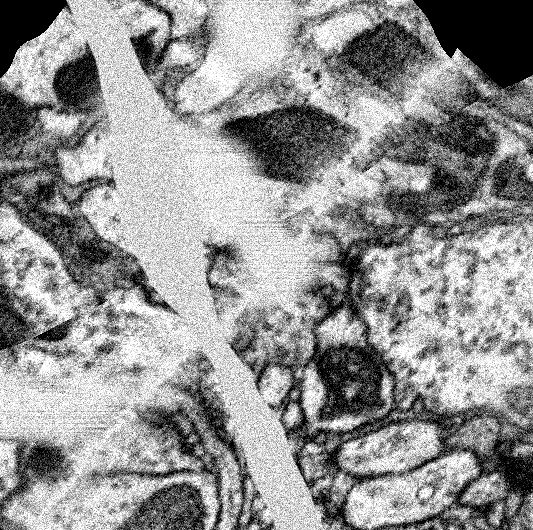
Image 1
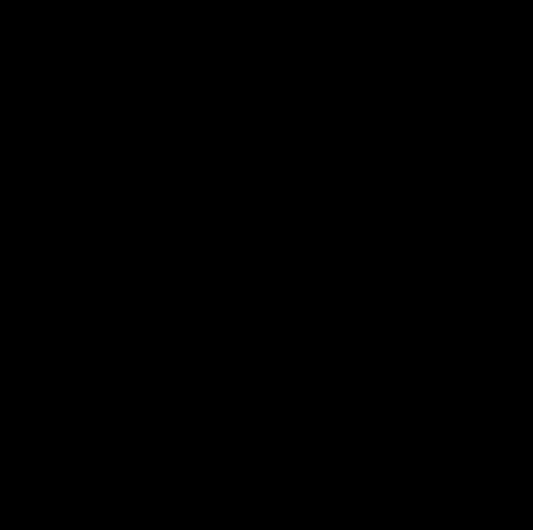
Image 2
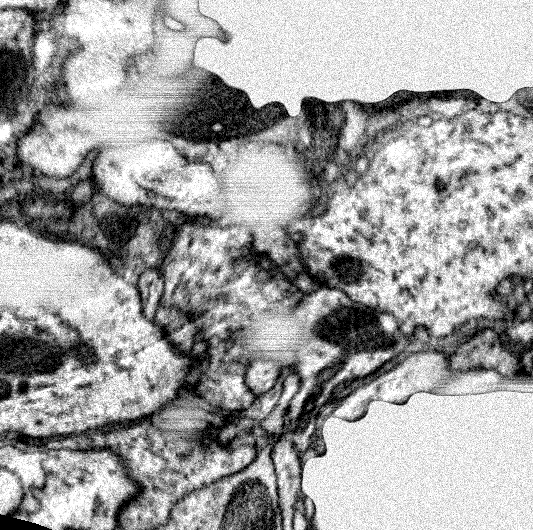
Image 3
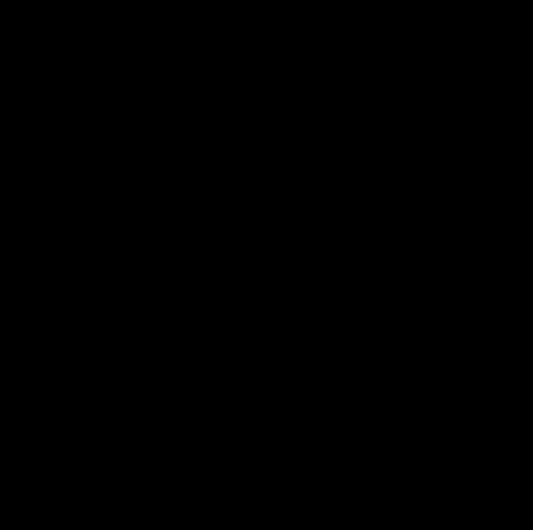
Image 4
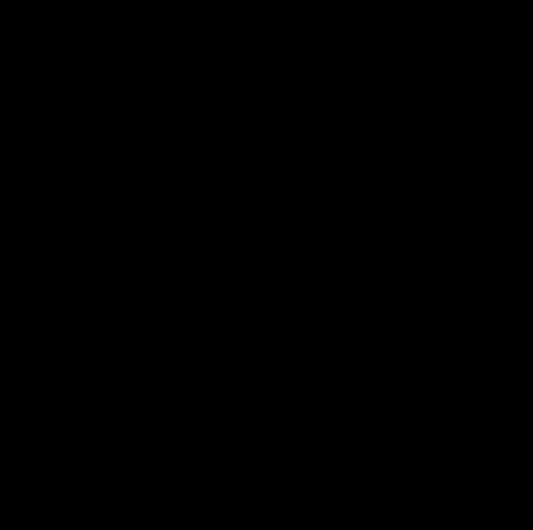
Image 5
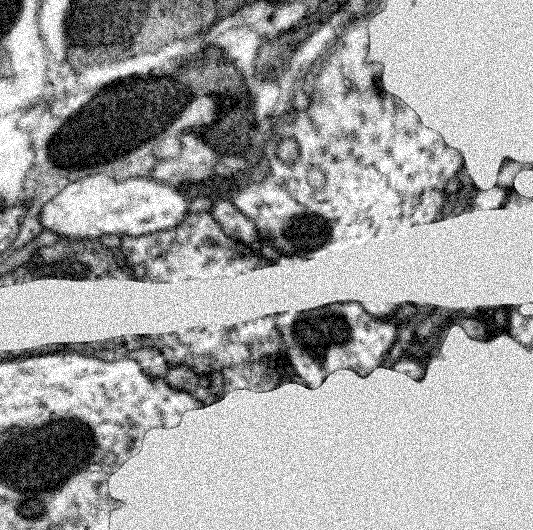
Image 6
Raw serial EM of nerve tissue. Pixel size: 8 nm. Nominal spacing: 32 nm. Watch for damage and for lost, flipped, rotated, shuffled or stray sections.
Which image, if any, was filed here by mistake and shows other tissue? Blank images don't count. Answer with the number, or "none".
none

